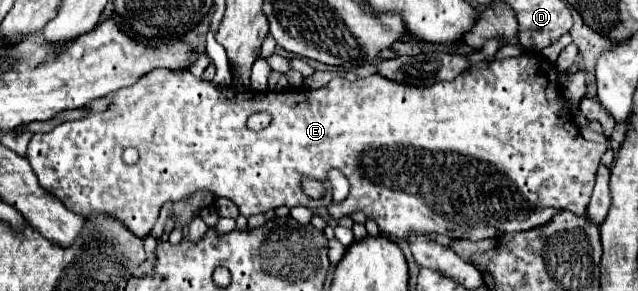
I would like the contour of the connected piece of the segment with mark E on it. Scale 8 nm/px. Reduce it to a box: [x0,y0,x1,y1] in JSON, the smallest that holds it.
[26,53,606,241]

